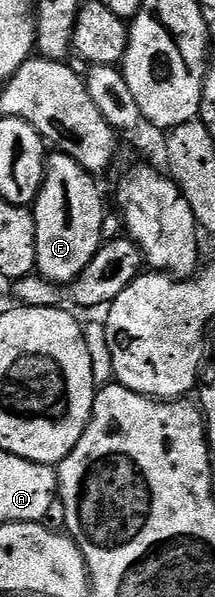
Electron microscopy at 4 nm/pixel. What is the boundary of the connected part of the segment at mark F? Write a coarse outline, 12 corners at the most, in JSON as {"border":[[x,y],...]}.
{"border":[[55,150],[33,211],[38,275],[70,285],[104,243],[96,177]]}

